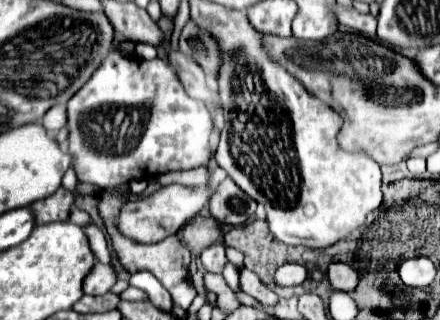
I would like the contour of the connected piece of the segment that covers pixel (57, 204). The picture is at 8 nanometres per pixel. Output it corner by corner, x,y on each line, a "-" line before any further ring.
60,187
48,199
40,199
32,203
32,211
36,211
36,225
54,223
54,221
68,221
70,207
74,203
74,193

